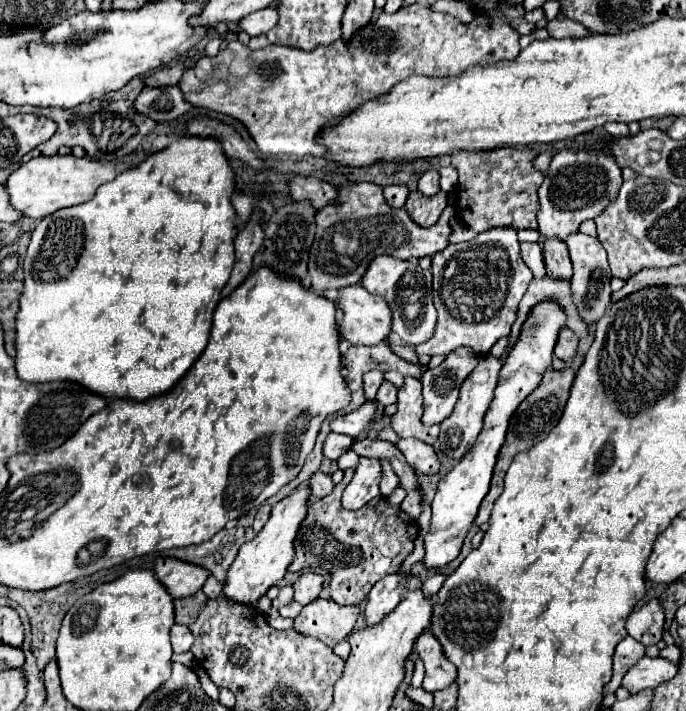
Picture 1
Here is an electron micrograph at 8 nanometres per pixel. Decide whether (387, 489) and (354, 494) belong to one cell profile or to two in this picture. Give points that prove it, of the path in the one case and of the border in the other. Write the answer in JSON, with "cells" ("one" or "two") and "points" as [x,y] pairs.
{"cells":"two","points":[[379,459],[382,467],[382,479],[380,480],[379,485],[381,495]]}

